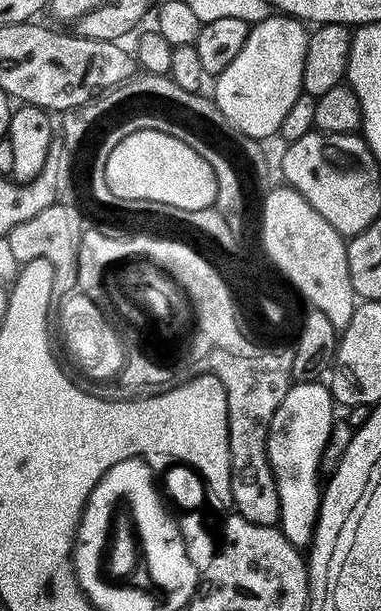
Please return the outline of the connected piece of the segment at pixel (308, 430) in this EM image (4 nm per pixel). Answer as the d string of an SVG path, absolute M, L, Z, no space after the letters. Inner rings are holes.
M300 380L292 384L280 406L273 415L268 428L267 459L275 476L277 495L280 496L280 515L277 522L285 539L297 547L307 547L315 533L315 521L319 518L319 498L321 496L321 477L319 481L319 464L323 461L323 452L331 441L331 428L335 425L336 402L326 384L318 385L318 380Z

